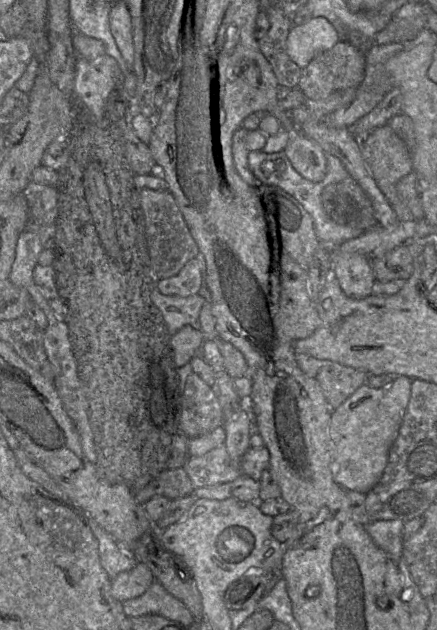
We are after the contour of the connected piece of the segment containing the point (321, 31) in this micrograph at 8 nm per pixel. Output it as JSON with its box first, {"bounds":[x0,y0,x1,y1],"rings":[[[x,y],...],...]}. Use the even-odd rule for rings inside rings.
{"bounds":[286,17,341,69],"rings":[[[313,17],[304,24],[291,27],[286,48],[289,57],[304,69],[317,55],[340,40],[341,36],[325,17]]]}

